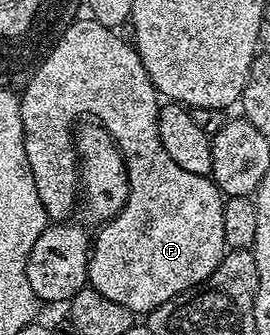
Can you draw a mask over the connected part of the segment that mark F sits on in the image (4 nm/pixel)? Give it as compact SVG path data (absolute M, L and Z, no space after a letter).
M84 22L76 28L71 27L71 31L65 31L60 36L59 42L52 52L53 55L50 56L50 60L47 60L47 64L34 75L19 96L21 126L23 127L23 141L25 142L25 158L29 158L29 170L33 170L33 183L37 185L37 195L41 197L41 206L45 206L48 221L63 222L70 217L67 215L70 214L75 200L77 204L77 197L81 192L79 182L80 165L77 163L77 149L73 143L73 129L76 127L75 119L78 116L91 115L87 117L98 121L101 127L115 139L115 145L119 148L119 153L123 155L123 165L127 167L127 201L116 216L111 217L110 220L100 227L103 229L96 236L94 233L87 262L87 279L90 287L96 288L101 294L105 294L105 298L110 298L112 302L121 302L121 306L125 306L130 312L136 314L149 313L157 306L161 306L161 302L169 302L177 294L181 294L190 288L196 288L198 284L205 282L209 278L209 274L213 274L213 270L217 270L217 266L223 261L225 249L227 248L227 243L225 242L225 218L223 217L225 197L210 176L189 174L189 170L181 170L181 166L177 166L177 162L173 162L173 158L169 158L169 153L165 151L165 146L161 146L161 134L157 130L161 97L156 92L153 82L141 62L139 53L135 51L128 41L119 37L118 31L106 28L103 24Z

